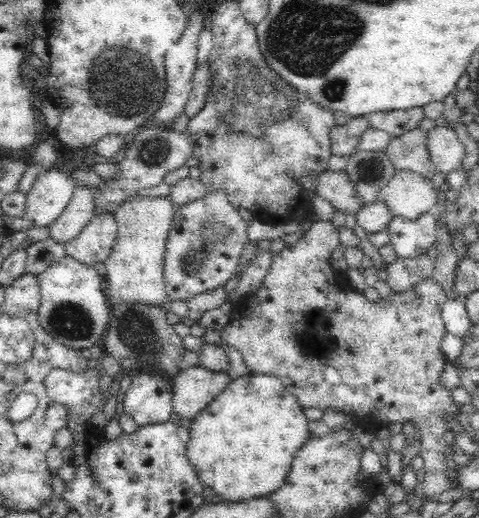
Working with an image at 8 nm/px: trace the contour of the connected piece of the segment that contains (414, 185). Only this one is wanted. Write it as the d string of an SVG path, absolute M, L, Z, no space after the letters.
M410 170L396 171L388 185L381 191L380 199L393 217L416 220L422 214L434 212L438 189L432 181Z

